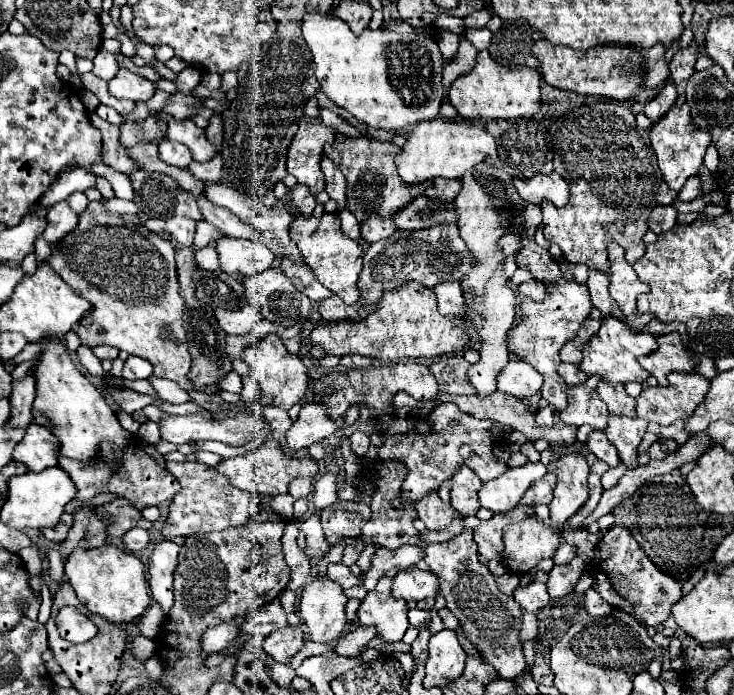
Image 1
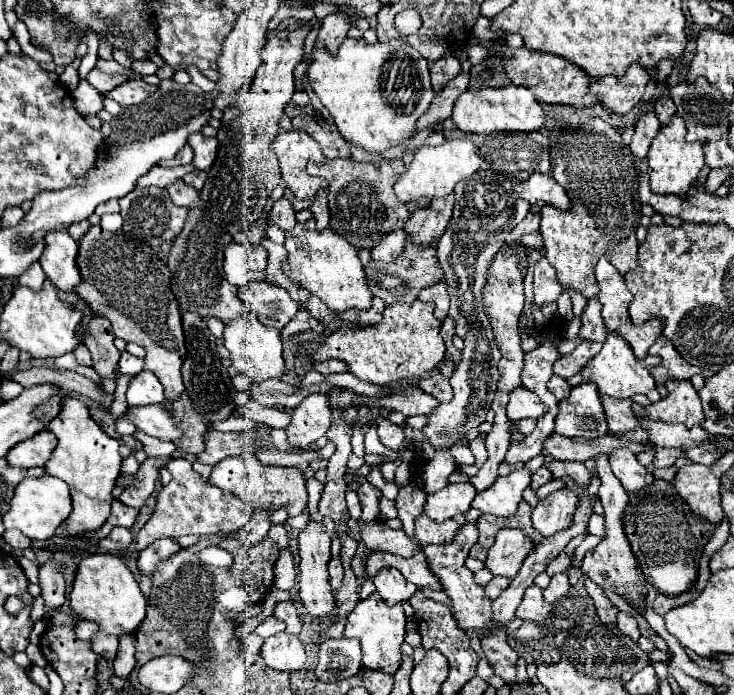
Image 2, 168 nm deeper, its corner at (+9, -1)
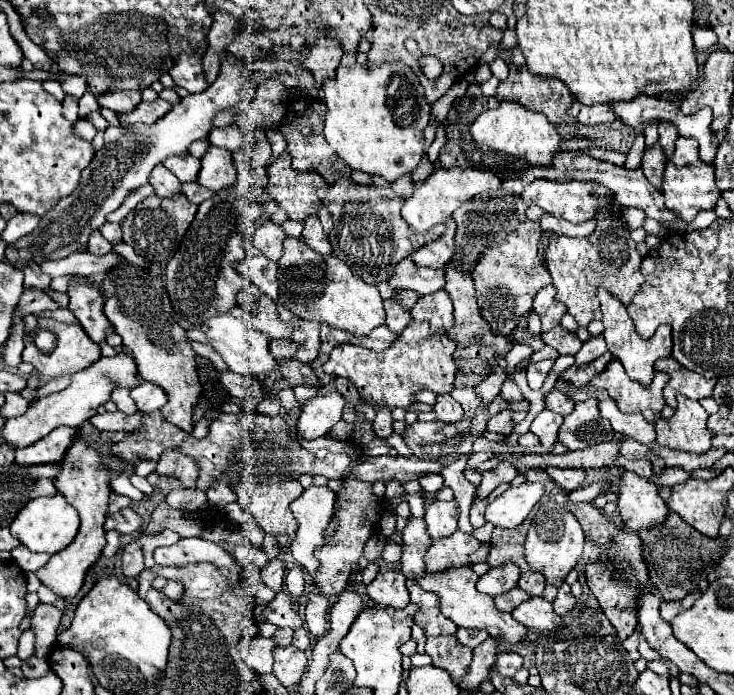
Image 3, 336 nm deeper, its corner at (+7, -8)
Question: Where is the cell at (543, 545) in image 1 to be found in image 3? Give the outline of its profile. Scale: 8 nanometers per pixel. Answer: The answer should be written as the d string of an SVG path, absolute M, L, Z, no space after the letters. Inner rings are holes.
M506 563L504 567L492 567L484 577L480 577L476 589L490 597L506 593L518 585L520 571L514 563Z

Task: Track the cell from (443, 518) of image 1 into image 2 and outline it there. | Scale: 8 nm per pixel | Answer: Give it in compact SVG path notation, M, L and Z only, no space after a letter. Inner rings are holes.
M424 512L416 518L416 538L420 542L420 546L426 546L426 544L446 544L446 542L452 542L456 530L460 528L460 524L450 518L450 520L444 520L444 522L436 522L432 518L428 518Z

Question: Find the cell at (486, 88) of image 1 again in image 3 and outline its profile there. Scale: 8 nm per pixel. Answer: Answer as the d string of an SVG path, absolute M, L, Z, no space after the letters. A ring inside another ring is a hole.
M504 101L500 103L498 109L484 111L476 117L472 125L472 137L474 141L500 151L504 155L524 159L532 167L548 167L554 161L554 155L558 155L560 149L560 135L556 133L556 127L546 121L544 115L534 113L522 105L516 105L514 101Z

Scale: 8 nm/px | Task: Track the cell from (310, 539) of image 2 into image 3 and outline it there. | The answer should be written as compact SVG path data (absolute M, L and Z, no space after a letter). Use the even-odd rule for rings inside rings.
M308 487L296 501L292 501L290 509L298 521L296 539L290 543L292 557L300 563L310 575L314 575L318 561L314 557L314 549L324 545L324 529L328 527L334 515L336 493L324 487Z

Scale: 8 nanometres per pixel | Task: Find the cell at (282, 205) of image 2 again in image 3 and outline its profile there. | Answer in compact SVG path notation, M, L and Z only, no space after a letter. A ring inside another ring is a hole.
M266 221L264 225L260 225L252 237L250 237L250 245L256 247L262 255L266 255L272 261L278 261L282 257L282 243L284 243L286 235L282 231L280 225L274 225L270 221Z

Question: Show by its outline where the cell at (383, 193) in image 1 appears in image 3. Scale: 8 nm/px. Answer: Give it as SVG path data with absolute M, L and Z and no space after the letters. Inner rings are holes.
M334 185L320 191L320 199L328 207L334 229L328 235L332 245L332 253L344 261L350 271L364 279L370 285L378 285L380 281L388 281L394 273L394 267L410 257L416 249L424 247L426 243L442 237L446 231L444 225L436 225L430 233L420 235L406 225L400 217L400 207L404 199L398 199L390 187L362 187L362 185Z

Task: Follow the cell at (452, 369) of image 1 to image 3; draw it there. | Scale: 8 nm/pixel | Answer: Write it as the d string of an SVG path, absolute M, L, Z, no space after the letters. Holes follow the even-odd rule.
M438 395L438 403L434 405L434 413L436 413L434 421L446 423L446 425L458 423L462 419L462 415L464 415L460 403L454 401L450 395Z

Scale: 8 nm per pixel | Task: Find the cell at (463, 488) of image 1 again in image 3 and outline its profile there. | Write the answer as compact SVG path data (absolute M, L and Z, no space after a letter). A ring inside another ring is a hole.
M436 501L432 505L426 507L426 533L432 539L440 539L440 537L448 537L458 529L458 501Z

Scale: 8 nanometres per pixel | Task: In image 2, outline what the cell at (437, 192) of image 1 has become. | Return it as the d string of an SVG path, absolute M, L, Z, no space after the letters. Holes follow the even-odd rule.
M448 194L444 198L432 198L432 202L426 208L416 208L404 226L408 238L420 242L420 246L428 246L428 242L438 240L448 226L452 206L454 194Z

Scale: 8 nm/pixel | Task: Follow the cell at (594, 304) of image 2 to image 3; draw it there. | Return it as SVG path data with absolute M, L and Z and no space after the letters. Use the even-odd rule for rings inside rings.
M592 337L590 341L586 341L582 345L582 349L576 353L576 365L578 367L584 367L588 365L590 361L598 359L600 355L606 353L606 341L602 337Z

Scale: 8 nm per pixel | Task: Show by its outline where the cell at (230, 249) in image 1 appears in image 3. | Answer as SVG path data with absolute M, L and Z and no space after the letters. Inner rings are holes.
M254 255L254 257L246 257L242 263L238 263L236 269L248 279L248 283L260 287L270 299L278 297L276 261L270 261L268 257L262 257L262 255Z

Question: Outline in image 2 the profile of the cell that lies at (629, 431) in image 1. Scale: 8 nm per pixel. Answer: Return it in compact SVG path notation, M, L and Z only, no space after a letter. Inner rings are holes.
M616 448L610 454L610 466L616 478L628 492L636 492L652 482L652 474L638 462L636 454L628 448Z

